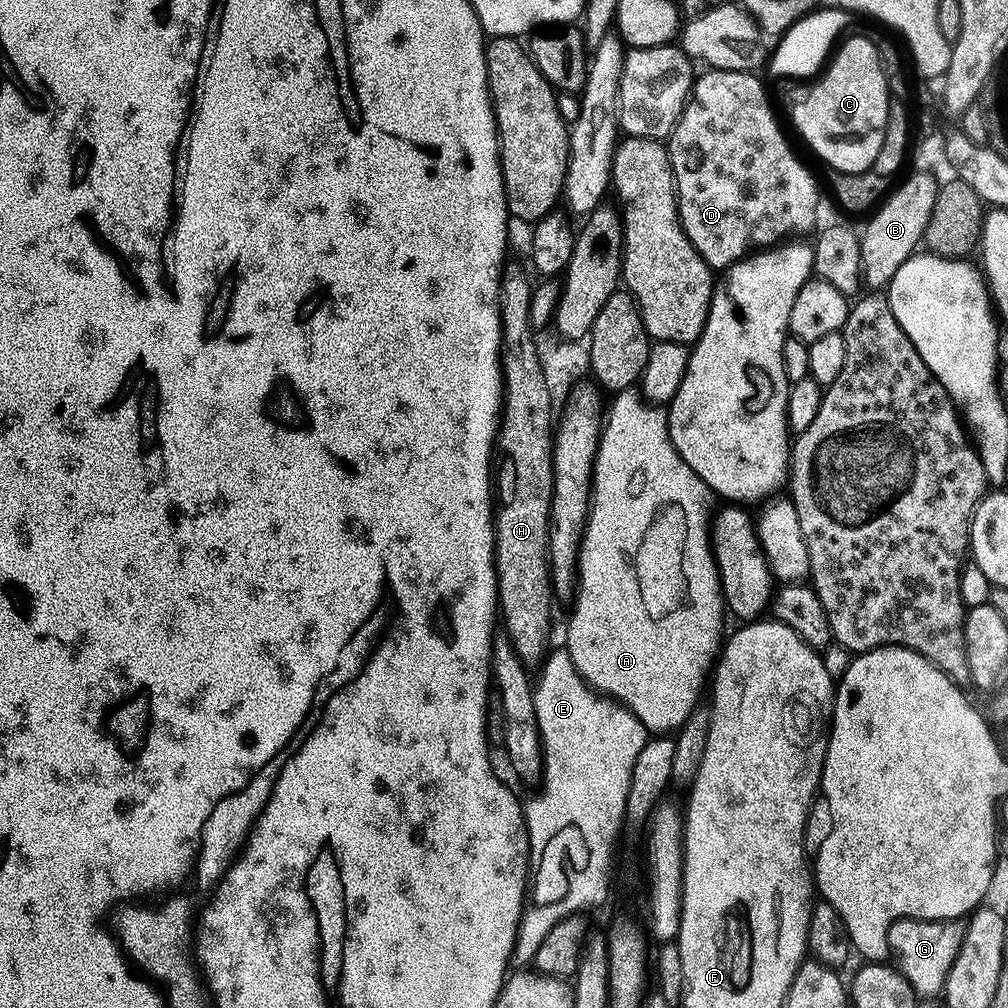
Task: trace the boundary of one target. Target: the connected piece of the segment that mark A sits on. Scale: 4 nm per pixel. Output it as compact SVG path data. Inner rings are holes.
M635 387L615 393L611 399L602 420L600 445L592 467L592 502L588 509L588 520L584 523L584 536L580 539L580 555L576 561L578 583L571 601L572 613L568 616L566 647L578 674L597 693L626 705L644 723L649 733L672 734L683 726L691 712L701 703L700 691L703 688L705 691L709 683L710 673L718 659L722 637L725 635L726 605L710 539L710 493L702 478L698 478L698 474L694 474L690 466L686 466L678 450L674 450L674 442L668 433L668 414L659 403L649 403Z

